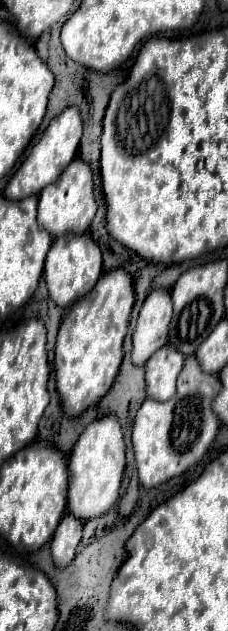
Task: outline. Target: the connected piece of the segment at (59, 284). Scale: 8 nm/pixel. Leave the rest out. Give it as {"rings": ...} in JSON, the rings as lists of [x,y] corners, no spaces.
{"rings":[[[67,233],[61,235],[53,241],[47,259],[45,259],[45,281],[47,281],[47,289],[49,289],[49,297],[59,305],[59,307],[69,307],[73,301],[85,297],[95,281],[99,279],[103,271],[103,261],[101,261],[101,249],[95,245],[95,241],[91,239],[89,233],[83,235],[75,235],[75,233]]]}

